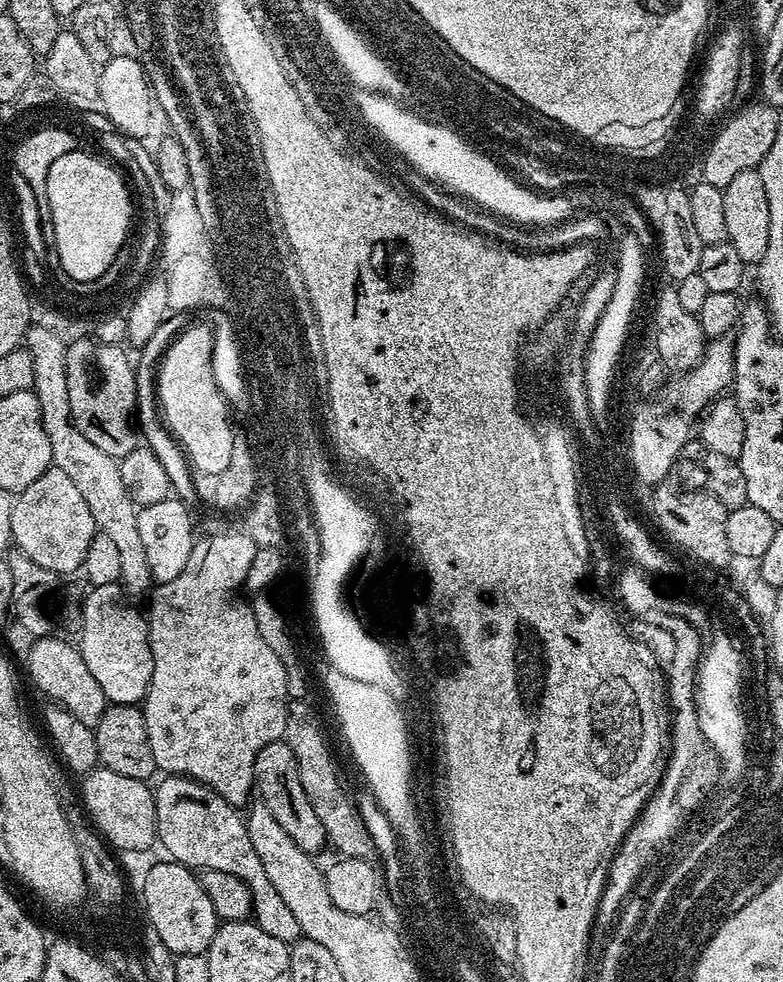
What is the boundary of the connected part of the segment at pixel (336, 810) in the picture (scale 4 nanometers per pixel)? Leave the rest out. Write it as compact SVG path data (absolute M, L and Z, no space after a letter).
M292 698L288 702L288 717L284 731L284 743L294 750L298 778L302 782L302 790L306 790L306 798L310 798L310 806L314 806L314 814L318 814L318 822L322 822L324 834L329 845L337 848L344 858L372 860L376 851L376 842L372 840L370 830L363 824L359 810L354 806L353 797L344 789L340 781L340 772L336 769L336 760L324 741L324 732L307 704L307 699Z

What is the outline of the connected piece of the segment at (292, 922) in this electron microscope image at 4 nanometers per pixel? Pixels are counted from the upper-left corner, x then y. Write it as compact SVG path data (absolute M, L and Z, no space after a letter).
M188 776L163 777L160 785L155 785L154 795L156 798L156 838L159 847L164 847L169 852L171 859L177 864L184 864L193 870L223 870L226 874L234 874L234 878L242 878L252 895L252 916L254 923L266 934L278 938L278 942L293 945L301 939L302 933L298 926L298 918L294 918L294 910L282 902L278 890L270 883L270 877L266 875L266 869L262 861L258 859L258 853L254 851L254 842L250 842L248 826L243 815L238 813L237 805L226 802L212 788L199 784L197 780L191 780Z

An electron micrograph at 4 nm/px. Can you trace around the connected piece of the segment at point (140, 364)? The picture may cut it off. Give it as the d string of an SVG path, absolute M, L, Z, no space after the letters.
M172 314L162 322L162 326L158 326L158 330L154 330L154 334L150 334L150 338L139 349L140 361L135 361L136 369L136 411L135 419L138 421L138 432L142 437L146 447L153 451L158 460L162 464L166 475L169 479L171 495L175 499L181 500L183 504L192 506L196 500L196 484L192 481L194 477L193 469L190 467L188 457L185 456L183 448L176 442L176 437L168 431L161 413L158 411L158 365L164 358L173 340L189 327L190 320L184 314Z

